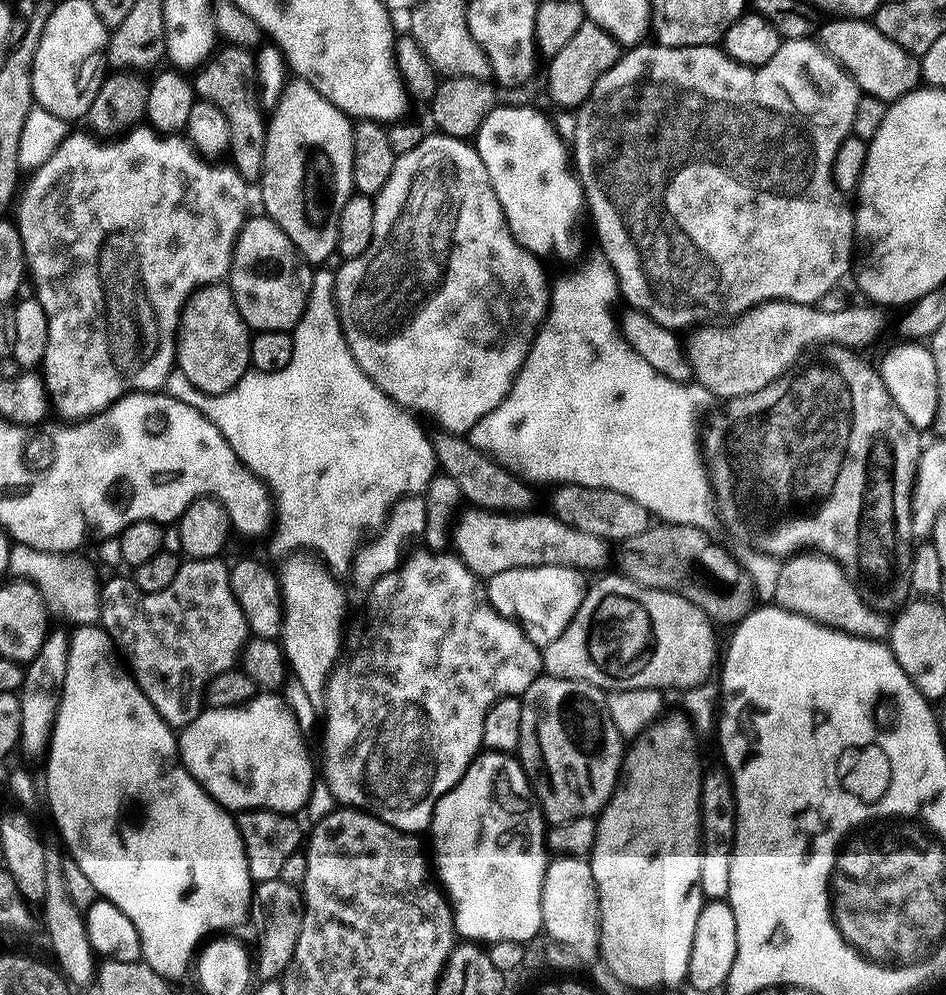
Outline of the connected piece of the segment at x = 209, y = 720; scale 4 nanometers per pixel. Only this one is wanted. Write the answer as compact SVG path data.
M264 690L237 708L208 708L194 718L185 728L179 729L178 747L180 763L204 791L225 810L268 808L271 812L296 814L307 805L314 787L312 756L308 753L305 733L296 714L284 701L283 695Z

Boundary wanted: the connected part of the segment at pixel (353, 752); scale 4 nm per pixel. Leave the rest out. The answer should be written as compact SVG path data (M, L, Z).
M423 550L424 552L416 552L412 557L405 559L400 567L395 568L390 574L386 574L382 578L378 578L378 582L374 582L372 588L367 589L366 596L368 601L364 604L364 621L356 624L352 629L349 627L346 632L346 651L339 657L333 665L328 676L327 688L324 691L324 706L322 709L322 726L324 722L324 776L323 783L327 784L328 789L332 791L332 796L336 799L337 805L347 806L349 808L359 808L362 812L371 812L377 816L382 822L386 822L390 826L394 826L403 832L420 834L431 825L432 812L436 809L436 804L452 787L462 778L462 774L470 766L470 762L476 759L481 751L484 735L482 734L482 722L486 722L486 714L490 710L490 706L494 706L494 702L498 702L503 696L523 697L524 691L536 681L536 677L542 672L542 652L537 644L530 642L528 633L513 617L503 616L493 604L488 600L488 594L485 585L482 583L481 577L476 576L468 567L460 560L460 557L448 550Z

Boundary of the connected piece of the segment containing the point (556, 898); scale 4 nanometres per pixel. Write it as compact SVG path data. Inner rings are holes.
M578 856L553 859L544 871L542 886L542 928L547 939L567 948L580 960L597 959L600 950L600 895L592 877L592 866Z

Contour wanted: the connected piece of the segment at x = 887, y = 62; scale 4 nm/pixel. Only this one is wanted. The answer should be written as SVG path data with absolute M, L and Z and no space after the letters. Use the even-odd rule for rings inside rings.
M839 18L818 28L819 43L841 66L852 75L861 93L889 102L901 100L906 93L921 83L920 60L913 53L902 50L898 42L892 42L876 28L875 23L864 18Z

